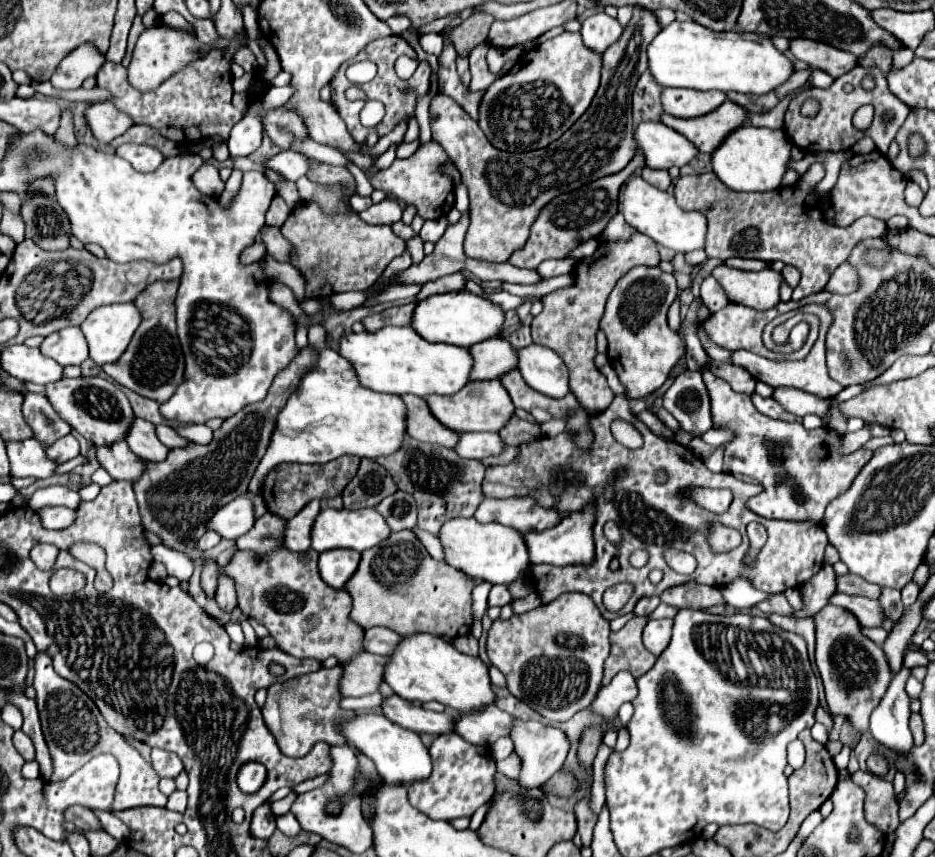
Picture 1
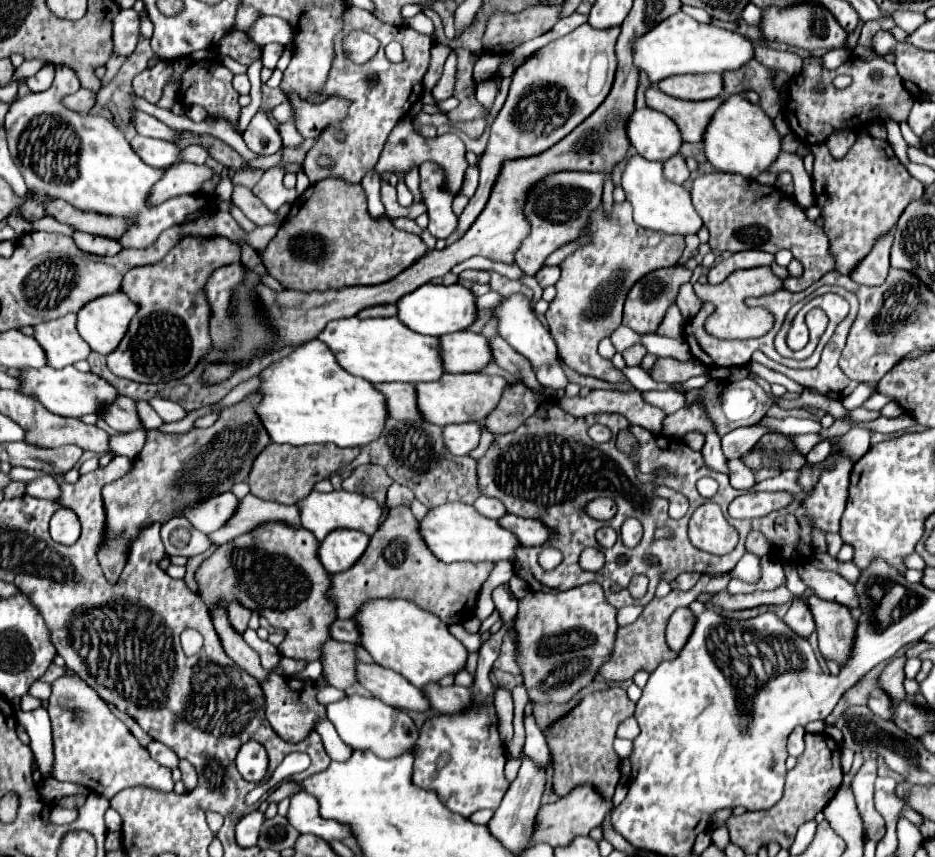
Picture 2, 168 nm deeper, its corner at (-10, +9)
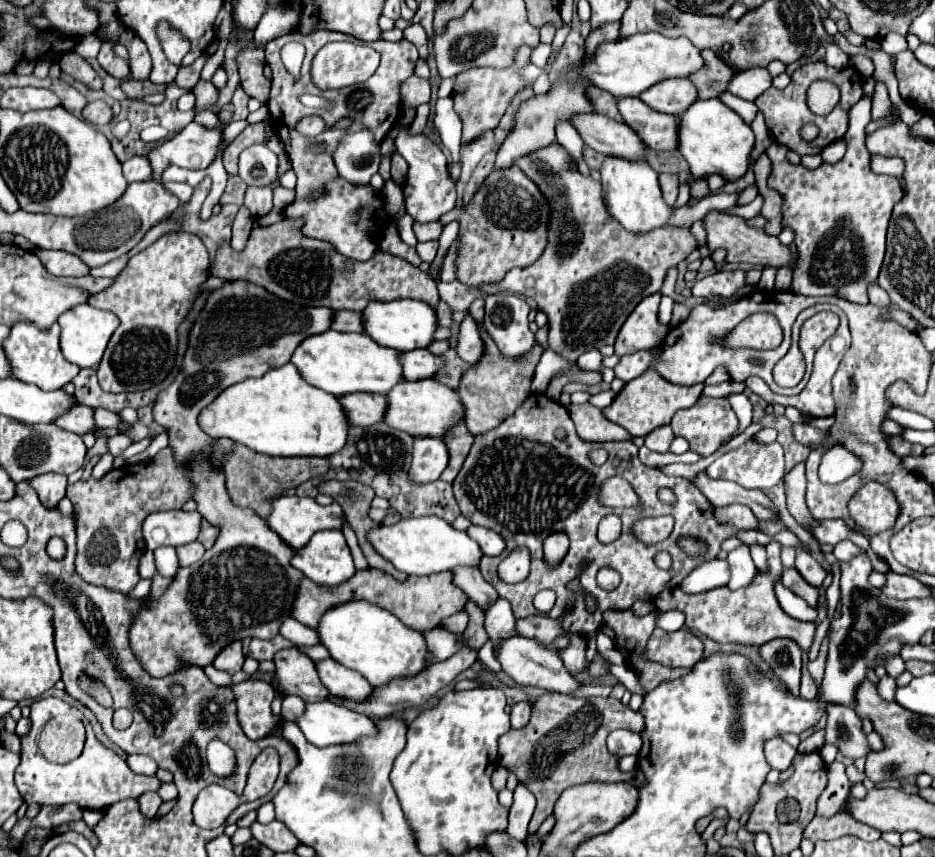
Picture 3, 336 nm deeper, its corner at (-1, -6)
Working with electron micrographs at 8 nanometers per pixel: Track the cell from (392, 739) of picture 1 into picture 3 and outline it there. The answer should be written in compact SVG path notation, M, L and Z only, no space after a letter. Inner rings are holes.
M332 701L308 703L304 717L296 723L304 737L318 747L346 745L376 735L376 723L370 717Z

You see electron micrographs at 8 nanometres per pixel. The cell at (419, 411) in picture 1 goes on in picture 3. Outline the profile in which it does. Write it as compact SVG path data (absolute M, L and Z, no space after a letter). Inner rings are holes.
M376 393L342 395L340 403L344 411L348 411L350 423L360 427L372 427L376 423L384 423L384 411L388 409L386 397Z

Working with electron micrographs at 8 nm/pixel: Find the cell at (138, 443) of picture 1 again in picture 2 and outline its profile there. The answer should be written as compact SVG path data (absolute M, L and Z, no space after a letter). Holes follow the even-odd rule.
M117 396L113 404L103 404L97 410L97 416L117 432L143 430L141 422L137 420L137 414L133 412L133 400L127 396Z

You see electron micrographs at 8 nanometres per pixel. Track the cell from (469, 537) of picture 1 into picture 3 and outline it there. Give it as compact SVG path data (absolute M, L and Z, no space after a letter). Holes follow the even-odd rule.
M440 517L400 519L396 525L382 525L378 529L372 529L368 533L368 539L374 549L380 551L380 555L392 561L394 567L398 571L404 571L406 575L432 575L450 571L460 565L480 567L480 559L484 557L478 543L470 535L466 535L466 531L454 529Z

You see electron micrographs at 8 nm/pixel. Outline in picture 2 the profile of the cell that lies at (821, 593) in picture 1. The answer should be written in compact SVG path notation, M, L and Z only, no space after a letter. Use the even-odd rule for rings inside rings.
M793 600L791 608L783 616L783 622L801 638L809 638L815 630L813 616L809 616L809 608L805 608L805 600Z

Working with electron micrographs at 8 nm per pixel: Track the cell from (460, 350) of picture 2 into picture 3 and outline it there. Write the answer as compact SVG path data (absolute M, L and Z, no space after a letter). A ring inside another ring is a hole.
M416 349L408 351L402 357L404 365L404 377L408 381L420 381L420 379L434 379L436 373L446 365L442 355L434 355L428 349Z

